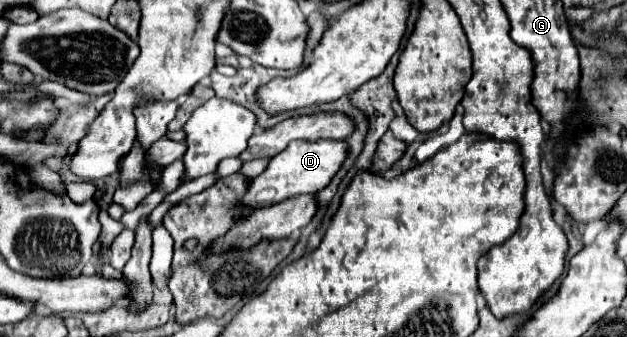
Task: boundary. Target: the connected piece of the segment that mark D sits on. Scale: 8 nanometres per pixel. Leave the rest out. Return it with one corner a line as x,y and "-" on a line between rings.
293,141
283,153
275,155
267,169
253,179
241,205
259,209
301,193
319,193
331,183
347,159
347,141

